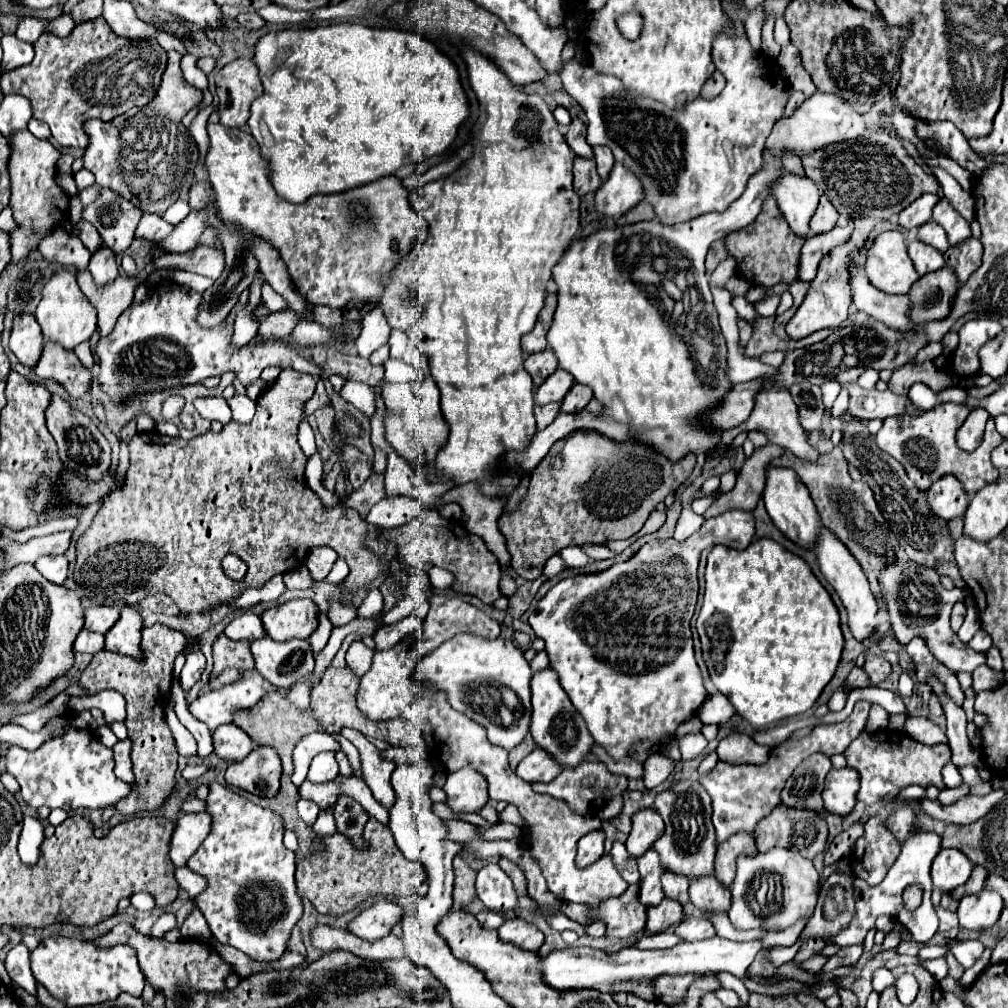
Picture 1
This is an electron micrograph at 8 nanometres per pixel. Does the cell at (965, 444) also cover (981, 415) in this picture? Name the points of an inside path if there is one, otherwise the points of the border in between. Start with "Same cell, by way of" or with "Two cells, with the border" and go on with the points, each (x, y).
Same cell, by way of (969, 439)

